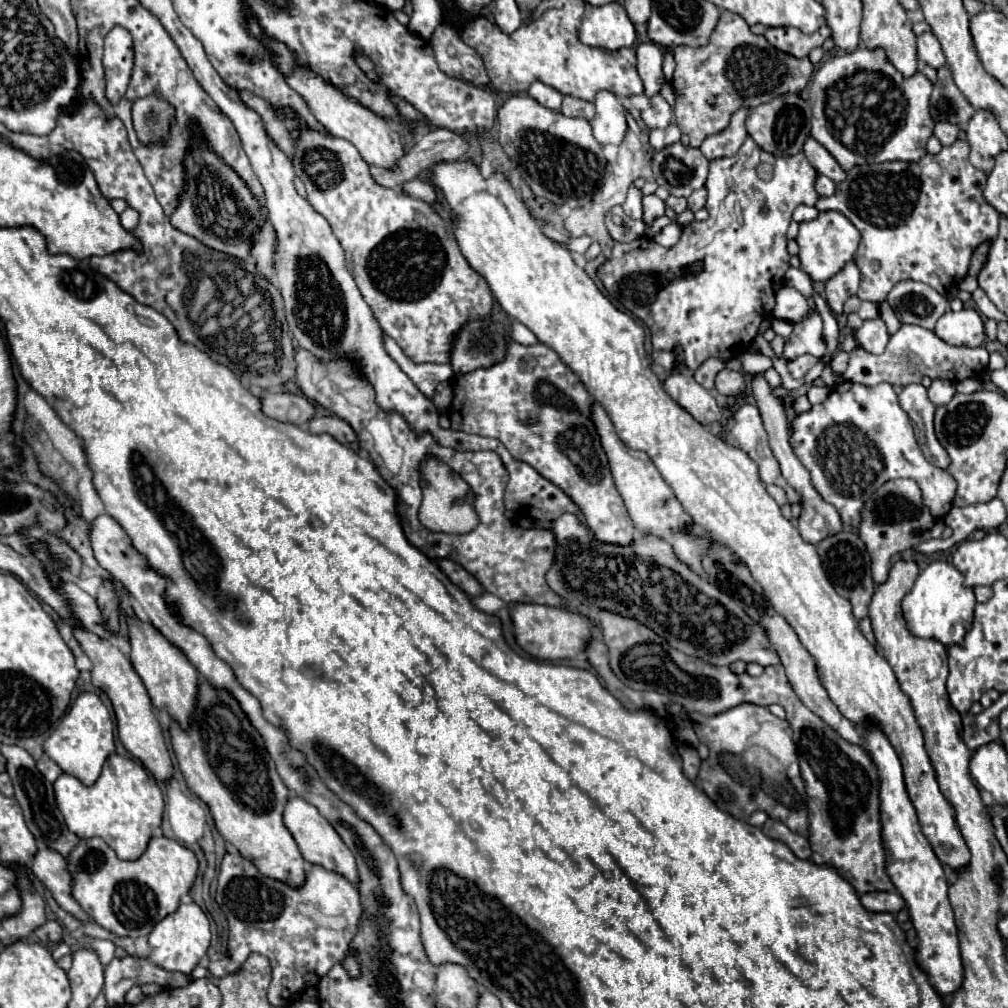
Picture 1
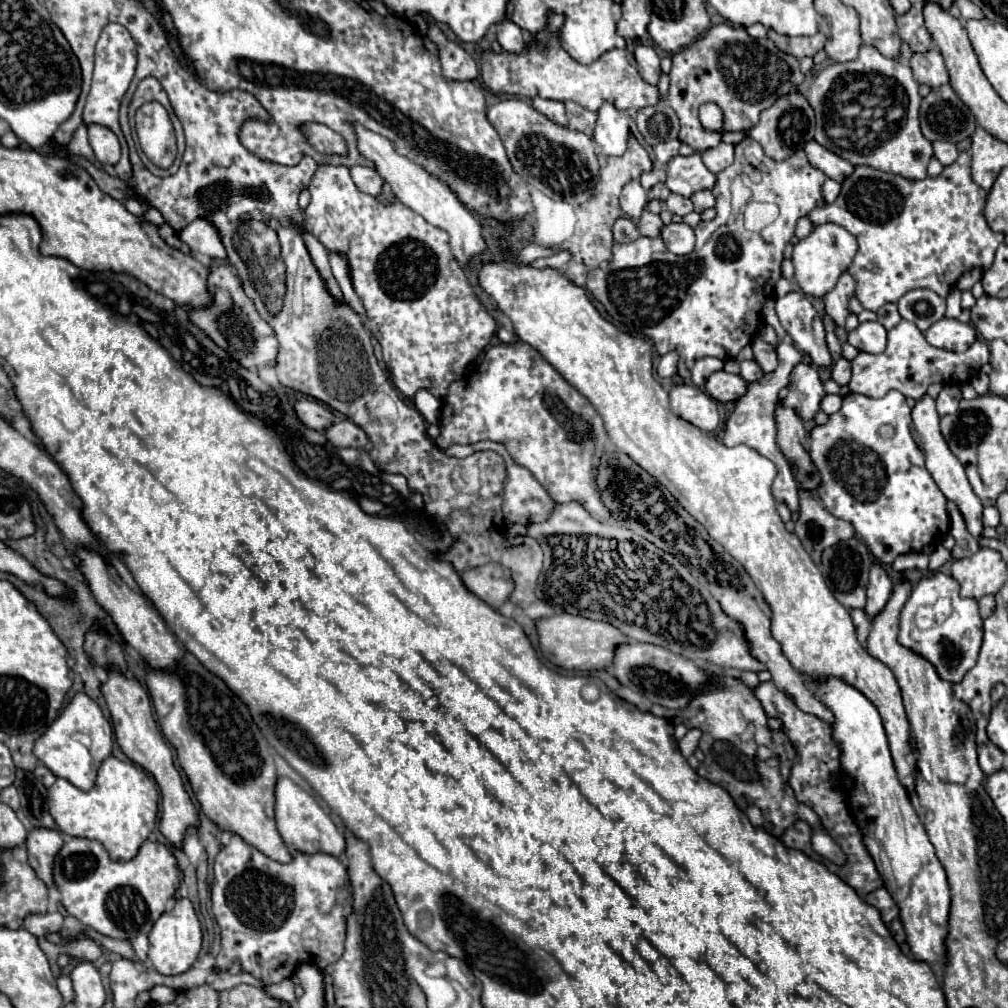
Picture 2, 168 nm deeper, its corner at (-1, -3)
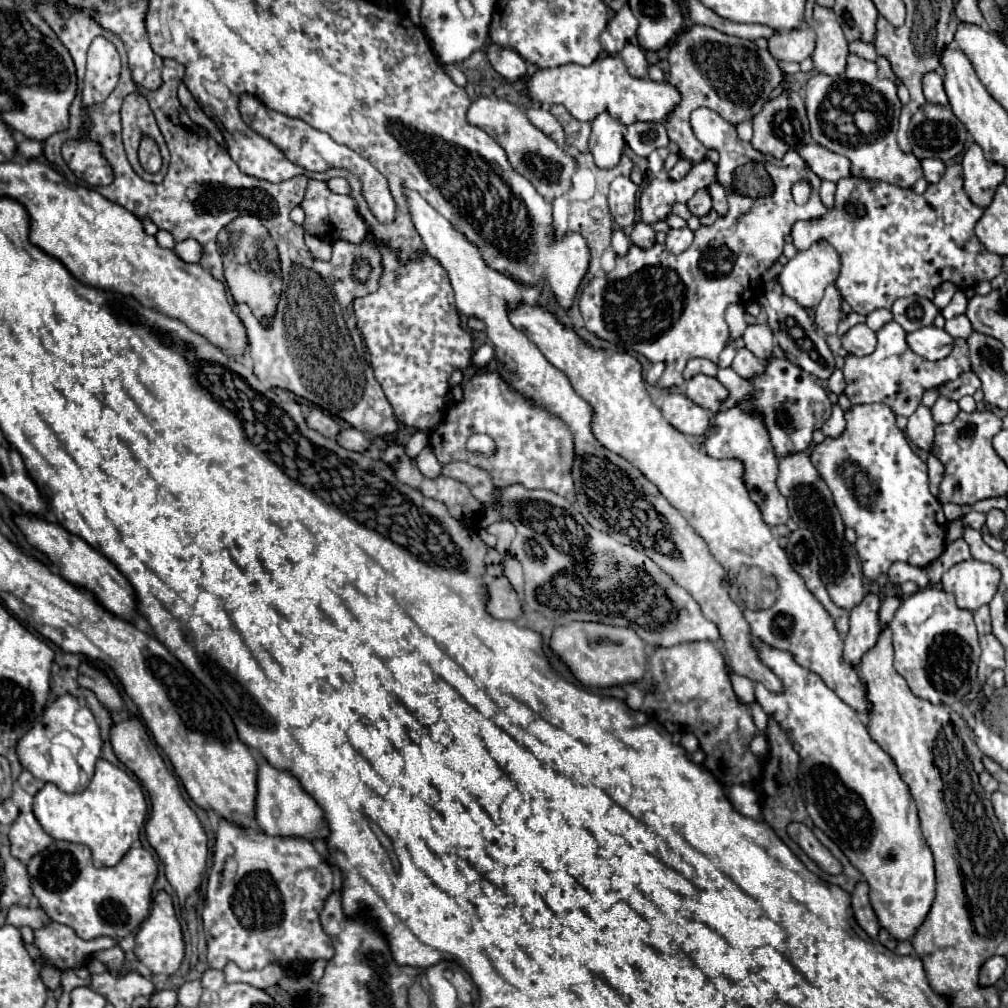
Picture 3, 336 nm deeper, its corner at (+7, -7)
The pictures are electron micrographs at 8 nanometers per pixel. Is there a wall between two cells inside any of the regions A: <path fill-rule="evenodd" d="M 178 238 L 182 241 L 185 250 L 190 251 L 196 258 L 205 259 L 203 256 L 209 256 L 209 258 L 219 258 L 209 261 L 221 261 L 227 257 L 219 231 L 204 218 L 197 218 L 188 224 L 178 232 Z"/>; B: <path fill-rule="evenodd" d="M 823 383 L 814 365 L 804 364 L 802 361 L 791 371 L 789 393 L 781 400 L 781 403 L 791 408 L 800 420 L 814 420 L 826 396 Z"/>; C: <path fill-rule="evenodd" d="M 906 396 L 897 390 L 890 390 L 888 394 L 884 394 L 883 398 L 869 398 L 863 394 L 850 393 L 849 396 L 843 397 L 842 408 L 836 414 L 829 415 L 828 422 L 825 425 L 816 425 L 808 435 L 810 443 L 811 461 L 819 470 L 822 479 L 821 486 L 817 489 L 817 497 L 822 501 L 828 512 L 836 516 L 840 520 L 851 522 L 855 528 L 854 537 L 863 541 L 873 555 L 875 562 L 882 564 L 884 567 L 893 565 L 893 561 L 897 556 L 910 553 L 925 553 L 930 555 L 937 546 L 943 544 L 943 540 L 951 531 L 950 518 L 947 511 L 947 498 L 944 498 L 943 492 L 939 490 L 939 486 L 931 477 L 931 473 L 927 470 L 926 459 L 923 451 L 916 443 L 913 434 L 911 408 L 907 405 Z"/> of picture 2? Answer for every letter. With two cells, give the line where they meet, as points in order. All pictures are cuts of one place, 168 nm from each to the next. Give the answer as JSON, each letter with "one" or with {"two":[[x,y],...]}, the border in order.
{"A":"one","B":"one","C":"one"}

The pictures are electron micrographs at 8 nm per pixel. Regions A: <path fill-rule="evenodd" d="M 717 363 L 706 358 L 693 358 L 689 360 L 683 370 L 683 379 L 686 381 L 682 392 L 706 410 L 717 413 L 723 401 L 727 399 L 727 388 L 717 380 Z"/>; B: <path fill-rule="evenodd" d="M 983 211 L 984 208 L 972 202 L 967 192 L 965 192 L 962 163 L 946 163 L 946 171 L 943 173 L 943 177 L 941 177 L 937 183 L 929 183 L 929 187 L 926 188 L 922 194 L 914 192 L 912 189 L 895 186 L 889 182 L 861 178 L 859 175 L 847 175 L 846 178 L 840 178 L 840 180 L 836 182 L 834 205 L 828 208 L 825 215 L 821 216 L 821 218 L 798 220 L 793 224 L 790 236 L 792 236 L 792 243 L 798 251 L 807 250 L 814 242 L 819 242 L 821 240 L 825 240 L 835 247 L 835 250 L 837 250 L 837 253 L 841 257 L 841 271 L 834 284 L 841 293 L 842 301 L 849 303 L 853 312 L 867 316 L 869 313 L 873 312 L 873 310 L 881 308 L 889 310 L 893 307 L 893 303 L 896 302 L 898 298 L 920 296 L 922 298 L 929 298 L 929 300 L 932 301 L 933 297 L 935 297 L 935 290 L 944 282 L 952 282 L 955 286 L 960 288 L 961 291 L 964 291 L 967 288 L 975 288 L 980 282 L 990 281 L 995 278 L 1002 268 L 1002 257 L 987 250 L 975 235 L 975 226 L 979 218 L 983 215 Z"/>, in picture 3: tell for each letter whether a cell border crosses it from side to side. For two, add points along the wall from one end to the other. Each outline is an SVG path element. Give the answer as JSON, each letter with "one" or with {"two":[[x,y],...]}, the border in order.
{"A":{"two":[[716,377],[697,373],[686,381]]},"B":"one"}

